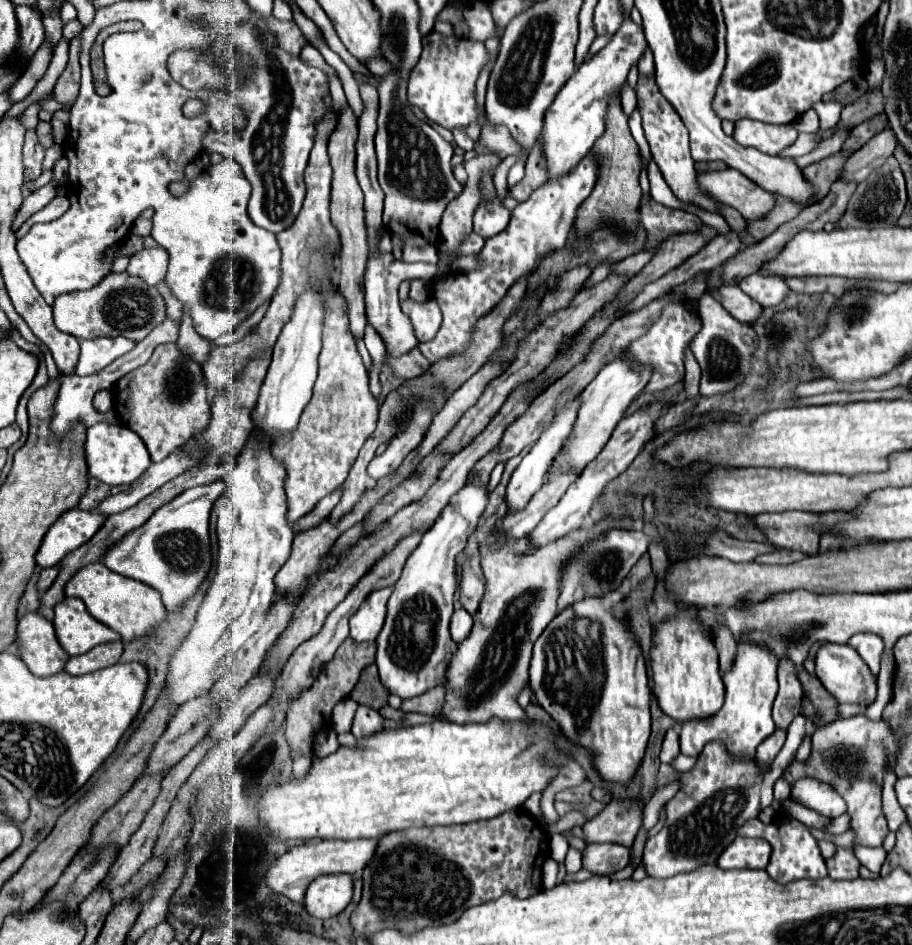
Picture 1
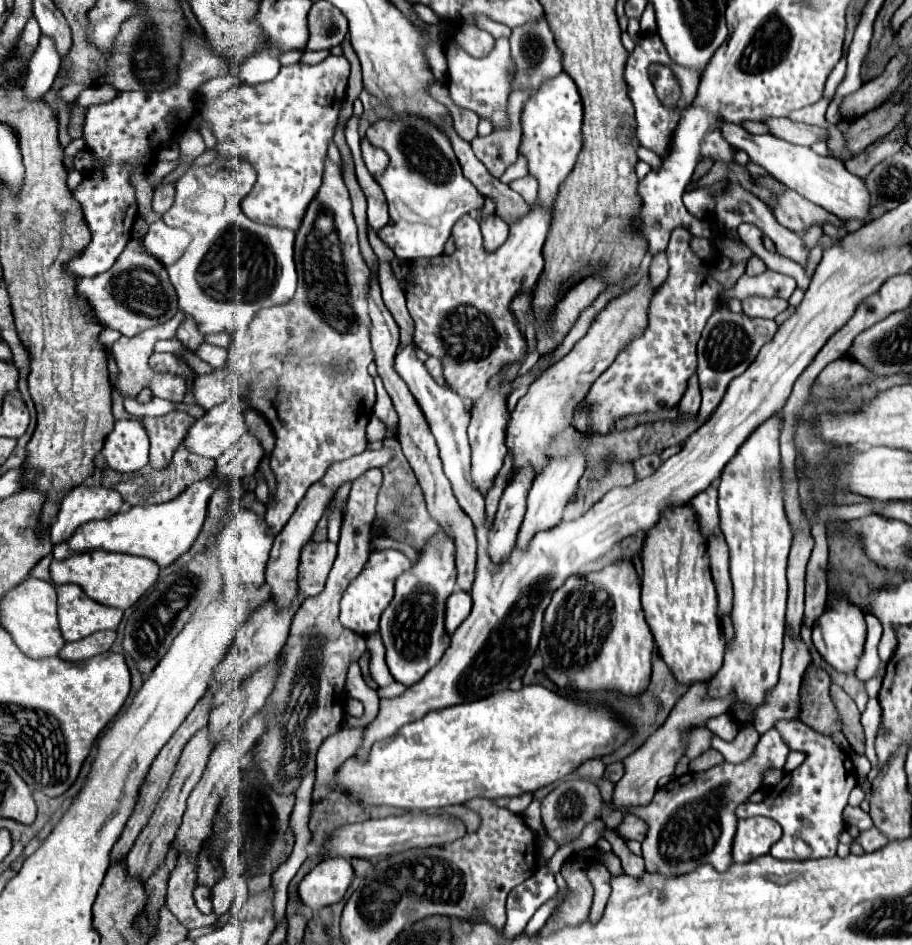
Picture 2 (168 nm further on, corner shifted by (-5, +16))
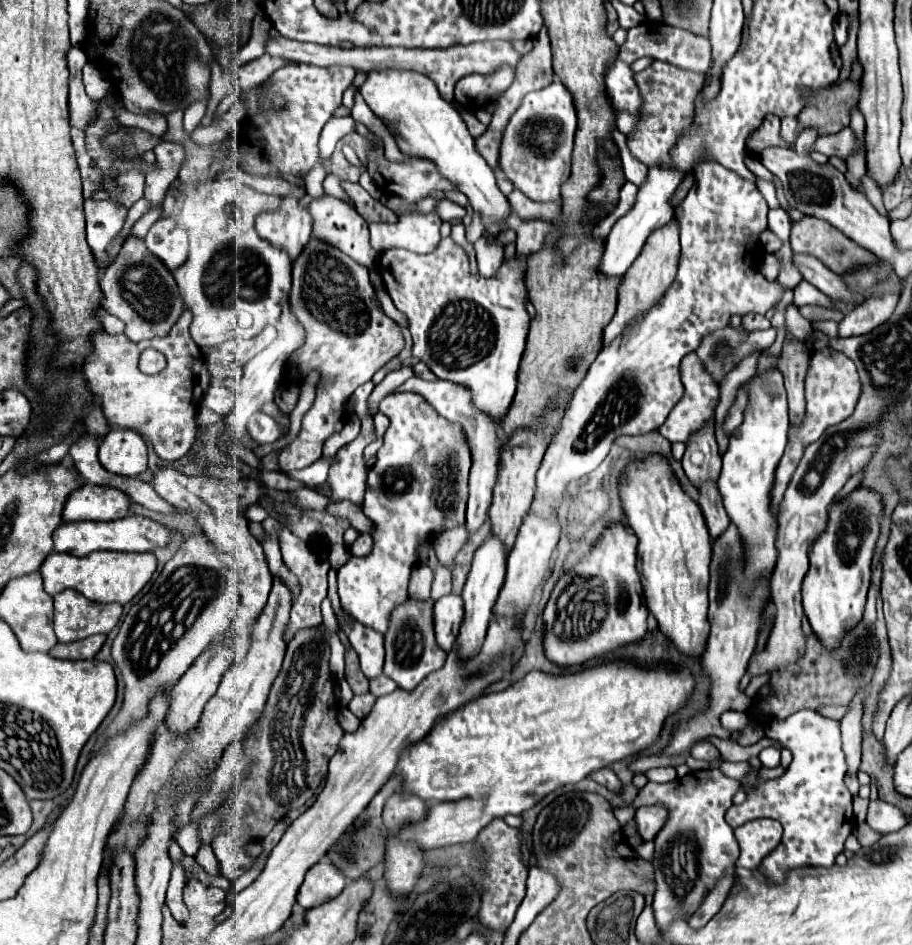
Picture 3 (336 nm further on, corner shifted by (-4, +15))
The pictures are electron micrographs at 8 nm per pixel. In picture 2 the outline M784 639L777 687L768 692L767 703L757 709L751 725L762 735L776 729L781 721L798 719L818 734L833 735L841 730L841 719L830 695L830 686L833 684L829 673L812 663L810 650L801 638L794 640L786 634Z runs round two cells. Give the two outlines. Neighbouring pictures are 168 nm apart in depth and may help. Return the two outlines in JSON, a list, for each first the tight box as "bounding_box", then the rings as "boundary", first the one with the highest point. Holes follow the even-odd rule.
[{"bounding_box":[751,634,812,735],"boundary":[[[786,634],[784,639],[780,678],[777,687],[773,688],[773,691],[768,692],[767,703],[757,709],[756,717],[752,719],[751,725],[755,727],[755,730],[760,735],[765,734],[769,730],[776,729],[777,723],[781,723],[781,721],[799,719],[800,716],[800,689],[804,686],[804,674],[812,664],[812,656],[801,638],[794,640]]]},{"bounding_box":[798,663,841,735],"boundary":[[[812,663],[805,671],[804,686],[800,689],[798,720],[823,735],[833,735],[841,730],[841,719],[830,695],[831,681],[826,670]]]}]

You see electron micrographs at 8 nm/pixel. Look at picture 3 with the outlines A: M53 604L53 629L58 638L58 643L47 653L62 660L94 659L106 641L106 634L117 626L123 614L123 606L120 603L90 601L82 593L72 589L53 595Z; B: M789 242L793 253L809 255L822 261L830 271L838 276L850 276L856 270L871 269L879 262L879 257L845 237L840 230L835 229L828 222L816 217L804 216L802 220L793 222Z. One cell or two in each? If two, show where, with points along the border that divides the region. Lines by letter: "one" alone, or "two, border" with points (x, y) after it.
A: two, border (105, 634), (94, 633), (78, 640), (58, 643)
B: one

